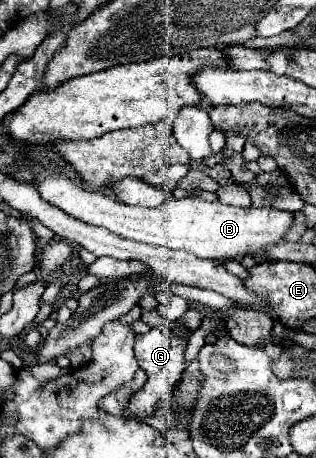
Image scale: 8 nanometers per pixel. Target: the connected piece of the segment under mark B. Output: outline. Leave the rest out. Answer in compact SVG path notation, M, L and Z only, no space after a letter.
M63 175L47 177L39 185L39 193L47 203L59 207L67 215L81 219L89 225L105 227L117 233L119 237L141 241L147 245L183 249L201 259L215 259L221 263L229 259L239 259L243 255L259 255L265 245L279 243L293 223L293 217L287 211L277 211L271 207L241 209L241 207L223 205L221 201L207 203L199 197L167 199L163 205L155 209L129 207L107 195L95 193L91 189L83 189L79 183Z

